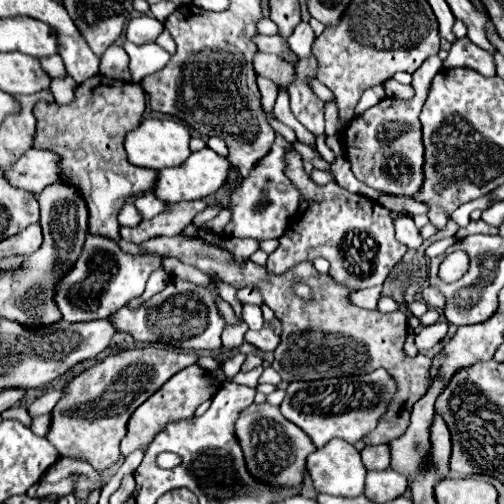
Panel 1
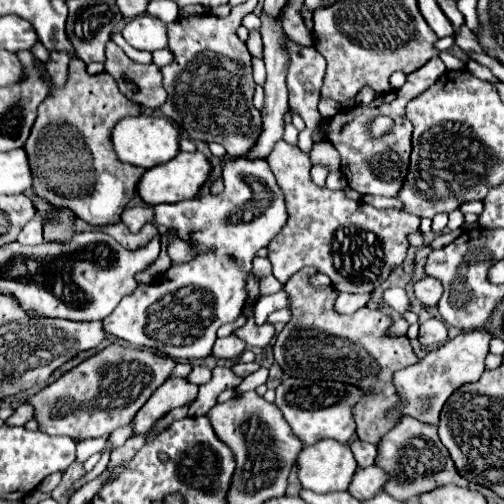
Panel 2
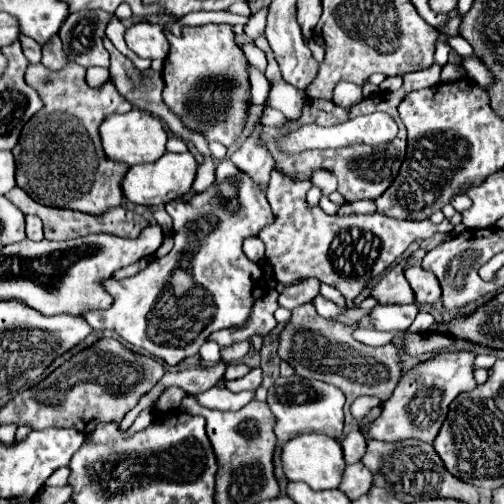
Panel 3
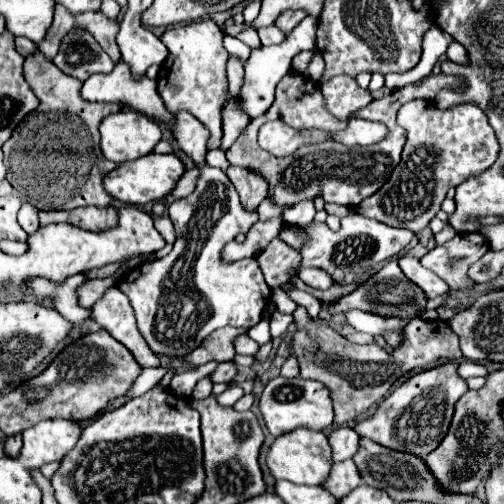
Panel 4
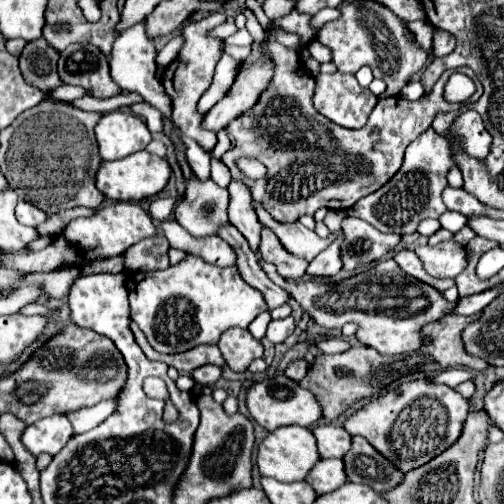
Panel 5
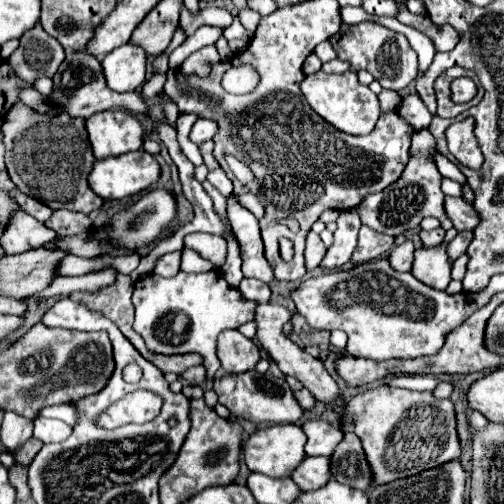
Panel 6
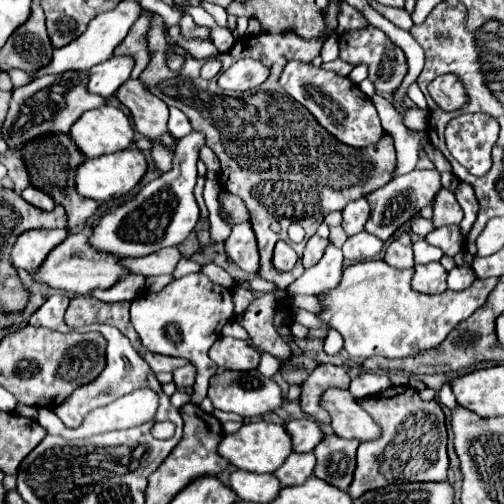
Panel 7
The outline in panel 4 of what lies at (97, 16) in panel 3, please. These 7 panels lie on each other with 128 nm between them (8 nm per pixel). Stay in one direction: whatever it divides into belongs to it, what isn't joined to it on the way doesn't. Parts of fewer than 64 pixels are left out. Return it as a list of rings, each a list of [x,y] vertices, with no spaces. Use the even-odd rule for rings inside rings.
[[[72,28],[72,32],[64,36],[54,64],[62,72],[76,76],[80,80],[86,80],[90,74],[96,72],[114,70],[114,62],[86,28]]]

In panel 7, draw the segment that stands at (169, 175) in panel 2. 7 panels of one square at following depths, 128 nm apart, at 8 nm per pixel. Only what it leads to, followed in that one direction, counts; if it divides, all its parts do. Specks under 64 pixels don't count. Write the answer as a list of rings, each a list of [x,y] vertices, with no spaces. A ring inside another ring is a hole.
[[[132,146],[132,148],[116,152],[116,154],[108,154],[108,156],[86,160],[76,172],[76,188],[86,198],[92,198],[92,200],[98,200],[98,202],[106,202],[106,200],[124,196],[132,188],[136,188],[136,184],[142,180],[146,170],[148,170],[148,164],[146,164],[144,154],[138,148]]]

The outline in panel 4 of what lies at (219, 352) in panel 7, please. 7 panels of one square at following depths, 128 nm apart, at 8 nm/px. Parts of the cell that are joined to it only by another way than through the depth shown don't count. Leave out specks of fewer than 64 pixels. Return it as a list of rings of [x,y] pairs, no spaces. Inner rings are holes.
[[[246,334],[238,336],[238,338],[236,338],[236,342],[234,342],[234,346],[236,346],[236,352],[238,352],[238,354],[254,356],[254,354],[258,352],[258,344],[256,344],[250,336],[246,336]]]

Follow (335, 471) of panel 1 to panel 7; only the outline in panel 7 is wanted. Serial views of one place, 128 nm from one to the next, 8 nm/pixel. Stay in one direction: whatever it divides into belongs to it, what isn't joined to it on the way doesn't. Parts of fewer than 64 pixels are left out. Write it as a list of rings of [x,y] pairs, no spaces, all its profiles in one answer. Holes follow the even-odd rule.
[[[248,422],[244,424],[236,434],[226,434],[224,440],[220,442],[220,454],[230,460],[232,465],[238,469],[248,470],[248,472],[258,472],[258,474],[274,474],[280,464],[292,454],[292,438],[288,436],[284,424],[274,424],[274,422]]]

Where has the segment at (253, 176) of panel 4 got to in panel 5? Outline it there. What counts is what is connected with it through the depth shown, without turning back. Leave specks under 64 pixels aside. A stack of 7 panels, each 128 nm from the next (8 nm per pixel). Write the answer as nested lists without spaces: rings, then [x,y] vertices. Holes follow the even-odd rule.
[[[232,180],[230,186],[228,186],[228,190],[230,190],[230,196],[232,196],[230,206],[228,206],[230,222],[232,222],[232,224],[242,232],[242,236],[250,242],[252,250],[258,252],[262,224],[258,222],[250,188],[248,188],[244,182],[240,182],[240,180]]]

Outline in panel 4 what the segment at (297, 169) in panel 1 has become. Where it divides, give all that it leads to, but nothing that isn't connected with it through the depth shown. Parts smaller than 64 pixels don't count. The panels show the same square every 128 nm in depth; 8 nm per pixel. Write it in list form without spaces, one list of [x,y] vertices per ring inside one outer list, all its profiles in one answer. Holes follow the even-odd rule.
[[[266,198],[266,200],[258,206],[258,214],[260,214],[260,220],[282,218],[282,214],[284,214],[284,206],[278,206],[278,204],[274,204],[270,198]],[[348,214],[342,218],[340,230],[332,232],[326,222],[310,222],[304,228],[294,228],[296,234],[304,234],[304,244],[300,248],[302,262],[298,268],[294,268],[294,276],[302,268],[320,268],[332,276],[332,282],[338,286],[346,286],[356,282],[364,272],[372,270],[380,262],[396,256],[406,244],[412,240],[412,232],[404,228],[392,228],[388,224],[380,224],[378,220],[360,216],[360,214]]]

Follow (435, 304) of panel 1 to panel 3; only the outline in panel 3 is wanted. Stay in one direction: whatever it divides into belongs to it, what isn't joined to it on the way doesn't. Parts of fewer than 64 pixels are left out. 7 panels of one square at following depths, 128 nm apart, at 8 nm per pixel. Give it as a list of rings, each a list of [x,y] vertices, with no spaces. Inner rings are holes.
[[[408,266],[406,268],[408,284],[414,290],[414,298],[420,304],[434,304],[440,300],[440,284],[432,272],[426,272],[420,266]]]

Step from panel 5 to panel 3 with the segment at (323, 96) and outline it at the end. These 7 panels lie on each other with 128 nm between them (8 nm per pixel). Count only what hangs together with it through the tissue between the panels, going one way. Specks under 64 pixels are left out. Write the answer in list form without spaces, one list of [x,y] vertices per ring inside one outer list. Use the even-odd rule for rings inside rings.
[[[342,82],[334,88],[334,104],[342,106],[342,108],[352,108],[354,104],[358,104],[360,100],[364,98],[362,94],[362,88],[356,86],[356,84],[350,84],[350,82]]]

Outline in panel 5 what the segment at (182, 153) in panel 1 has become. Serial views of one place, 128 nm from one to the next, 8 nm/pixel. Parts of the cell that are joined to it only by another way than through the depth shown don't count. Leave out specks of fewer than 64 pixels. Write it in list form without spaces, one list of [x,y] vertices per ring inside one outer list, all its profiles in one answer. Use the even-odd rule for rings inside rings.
[[[108,112],[96,124],[100,156],[104,160],[120,160],[144,150],[152,142],[152,134],[140,116],[130,112]]]

